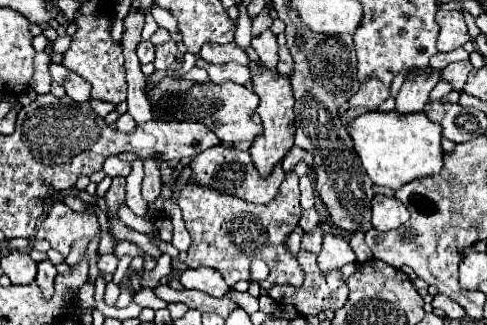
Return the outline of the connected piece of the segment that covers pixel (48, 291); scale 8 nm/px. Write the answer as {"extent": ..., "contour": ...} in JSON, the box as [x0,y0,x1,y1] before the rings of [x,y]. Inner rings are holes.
{"extent":[35,259,57,299],"contour":[[[43,259],[41,263],[37,263],[37,279],[35,281],[41,287],[45,299],[49,299],[53,295],[53,279],[55,279],[55,275],[57,275],[55,265],[49,259]]]}

